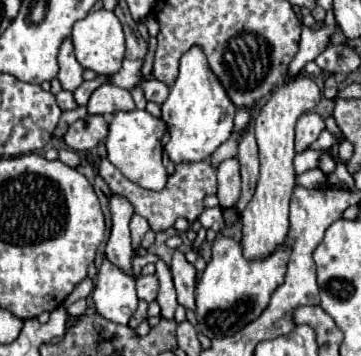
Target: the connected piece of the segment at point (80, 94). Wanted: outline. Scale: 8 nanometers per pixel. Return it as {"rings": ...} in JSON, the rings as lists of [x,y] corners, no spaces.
{"rings":[[[99,75],[99,77],[97,77],[97,79],[93,79],[93,81],[83,81],[83,85],[81,85],[81,87],[77,87],[77,89],[75,89],[75,93],[73,93],[75,103],[77,103],[79,107],[87,105],[87,101],[89,101],[91,93],[93,93],[99,85],[103,85],[103,83],[107,83],[107,77],[105,77],[105,75]]]}

